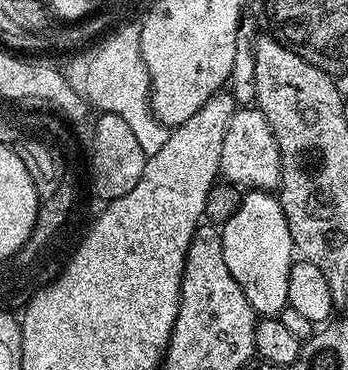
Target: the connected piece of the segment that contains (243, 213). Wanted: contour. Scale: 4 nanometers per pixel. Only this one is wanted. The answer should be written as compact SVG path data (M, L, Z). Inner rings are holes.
M257 189L247 190L235 215L221 224L220 230L224 245L224 261L232 277L236 277L236 285L244 289L244 297L248 297L248 305L252 305L255 316L276 317L288 305L288 273L296 262L292 232L288 229L288 221L284 217L284 209L277 194Z

